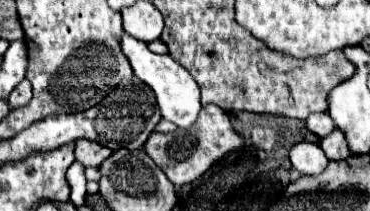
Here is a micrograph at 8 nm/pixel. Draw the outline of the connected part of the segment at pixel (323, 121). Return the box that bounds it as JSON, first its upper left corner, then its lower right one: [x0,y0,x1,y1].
[305,113,335,139]

